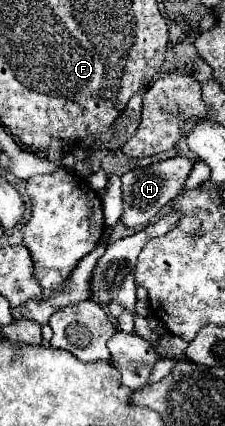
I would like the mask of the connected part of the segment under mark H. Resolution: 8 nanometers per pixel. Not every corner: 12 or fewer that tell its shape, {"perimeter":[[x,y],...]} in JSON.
{"perimeter":[[186,157],[122,175],[126,227],[146,227],[184,187]]}

